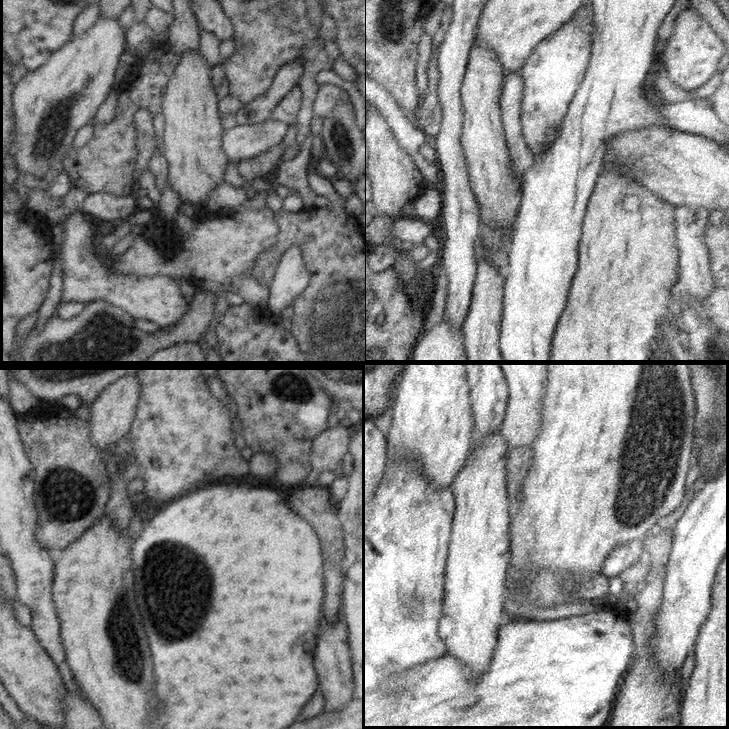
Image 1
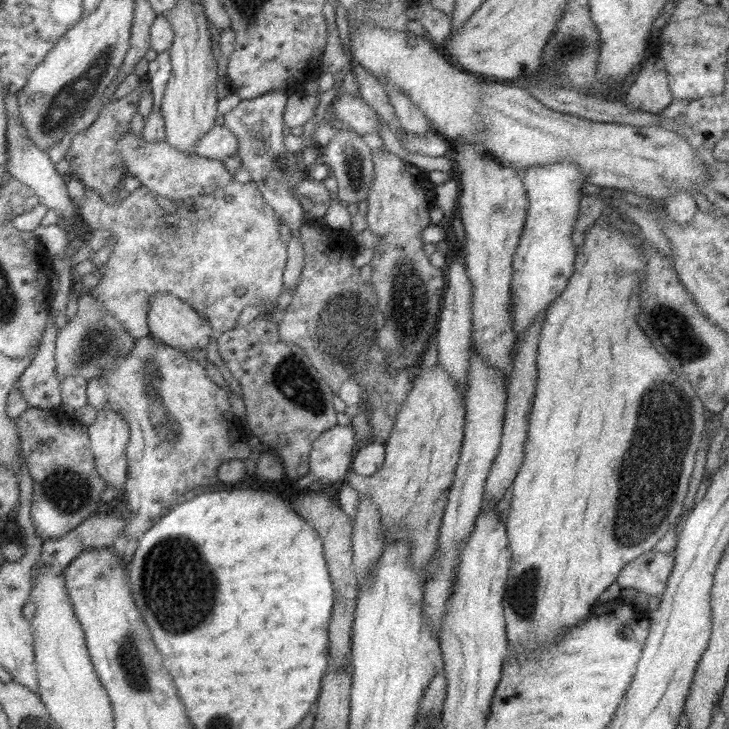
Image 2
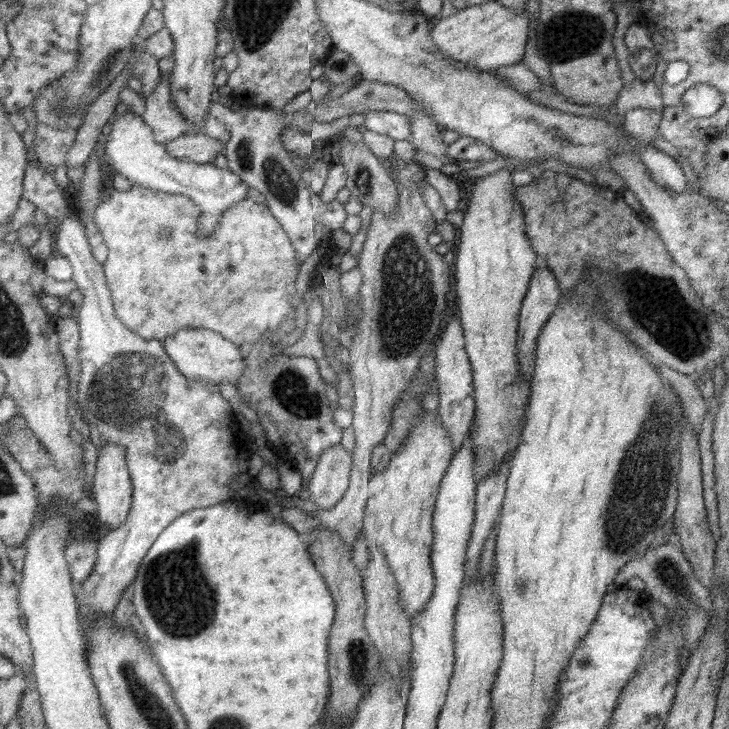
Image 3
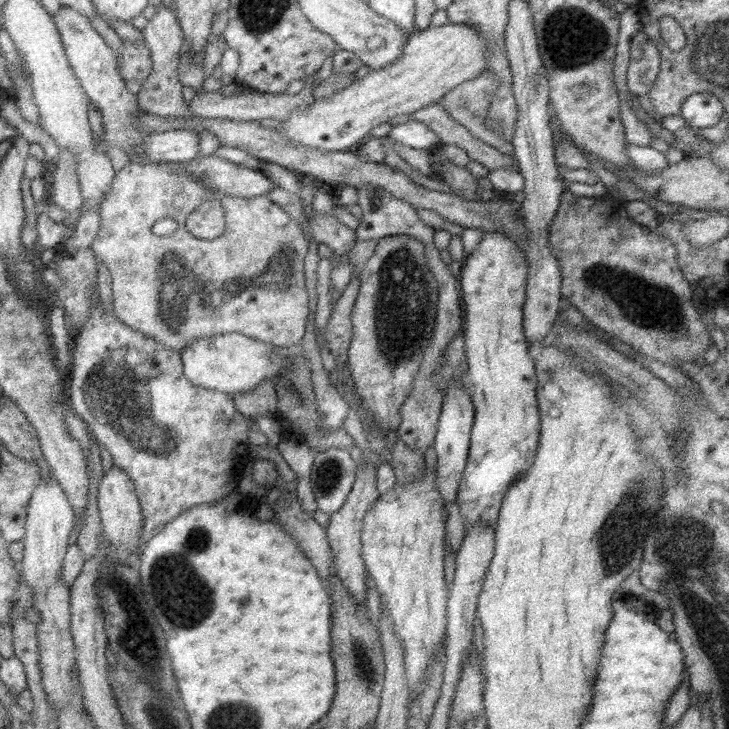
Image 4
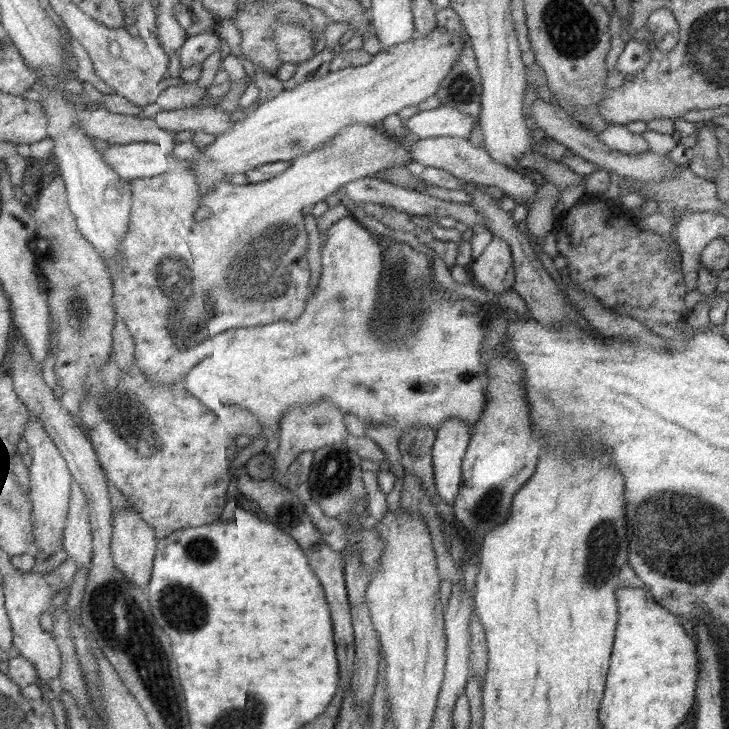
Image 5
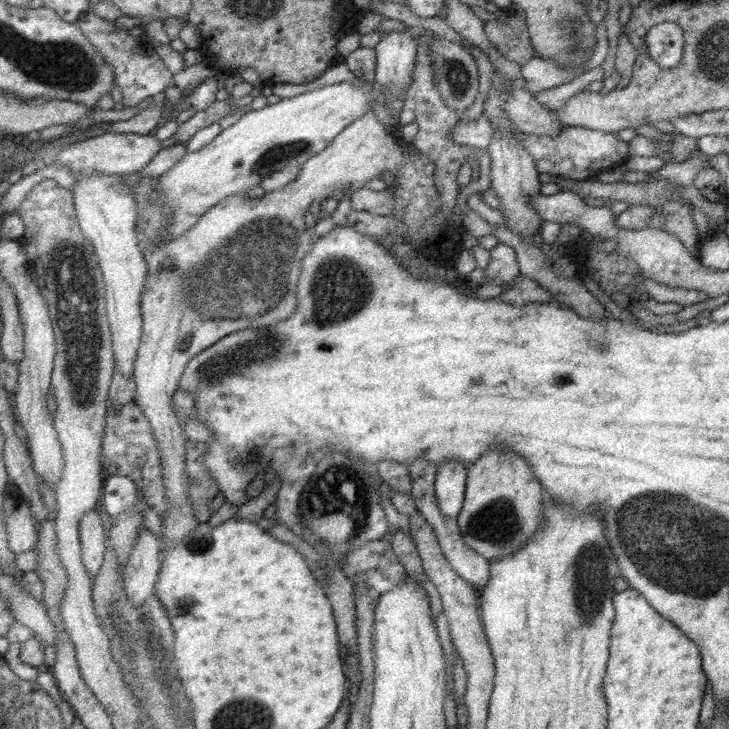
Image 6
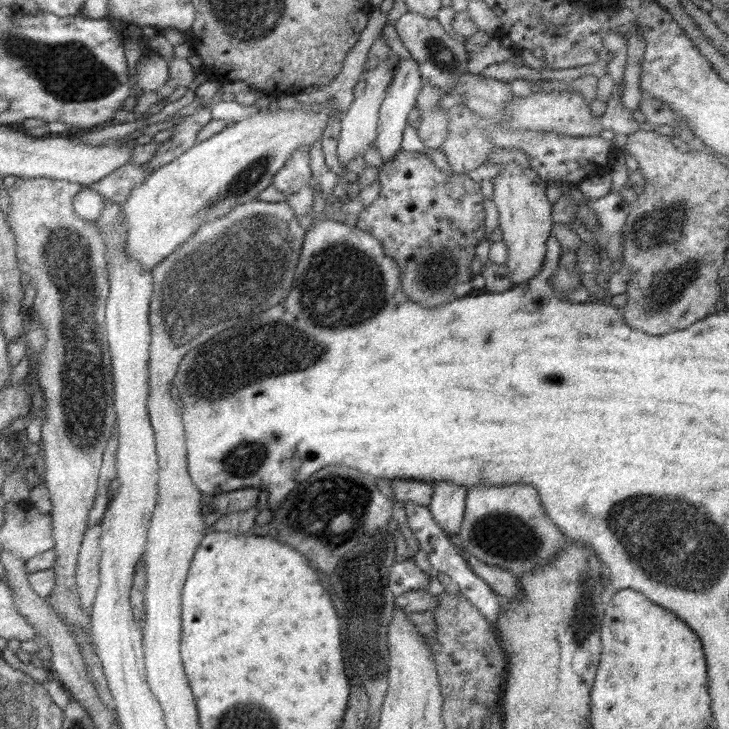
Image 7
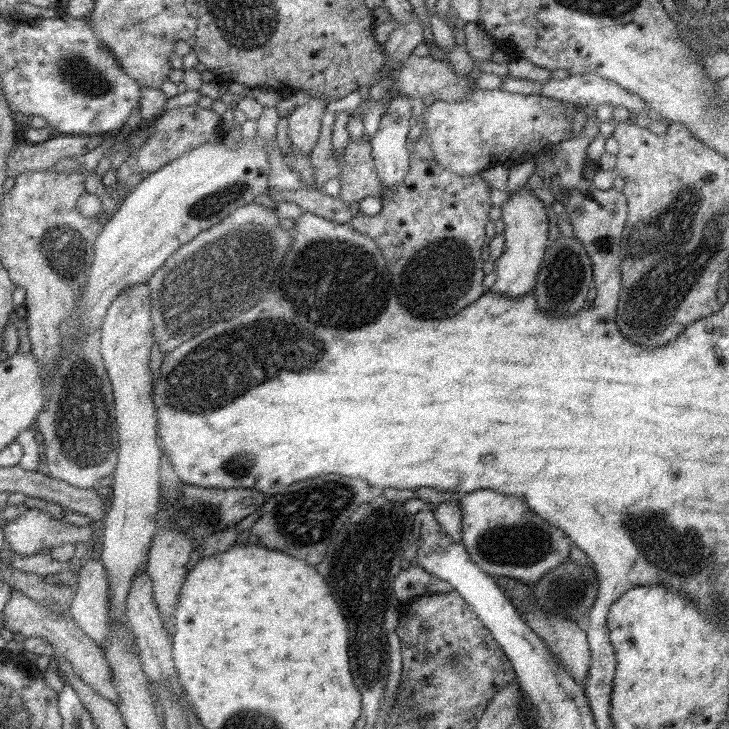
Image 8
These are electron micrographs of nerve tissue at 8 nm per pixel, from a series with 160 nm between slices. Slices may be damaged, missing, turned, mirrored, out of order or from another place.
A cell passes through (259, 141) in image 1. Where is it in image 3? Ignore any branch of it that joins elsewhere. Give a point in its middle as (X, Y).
(196, 147)

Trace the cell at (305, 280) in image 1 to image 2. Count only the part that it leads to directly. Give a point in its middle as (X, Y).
(258, 123)

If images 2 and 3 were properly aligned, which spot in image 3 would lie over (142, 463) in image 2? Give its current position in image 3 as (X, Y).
(143, 471)

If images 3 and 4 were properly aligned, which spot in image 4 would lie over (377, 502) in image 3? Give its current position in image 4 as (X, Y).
(378, 510)

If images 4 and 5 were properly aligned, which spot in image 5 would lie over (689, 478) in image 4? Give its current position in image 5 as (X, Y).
(688, 470)

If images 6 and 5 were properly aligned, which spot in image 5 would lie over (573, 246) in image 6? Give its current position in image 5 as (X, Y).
(572, 238)

